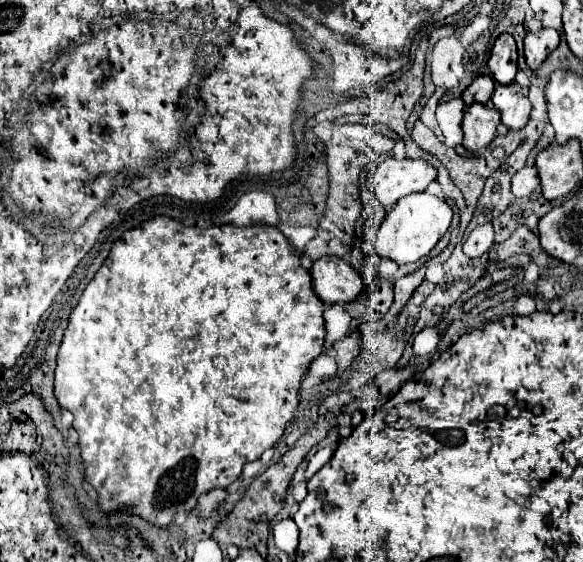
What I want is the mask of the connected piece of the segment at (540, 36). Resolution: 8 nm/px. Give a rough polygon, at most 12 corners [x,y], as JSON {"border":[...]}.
{"border":[[556,29],[528,33],[524,39],[526,63],[538,71],[558,47]]}

